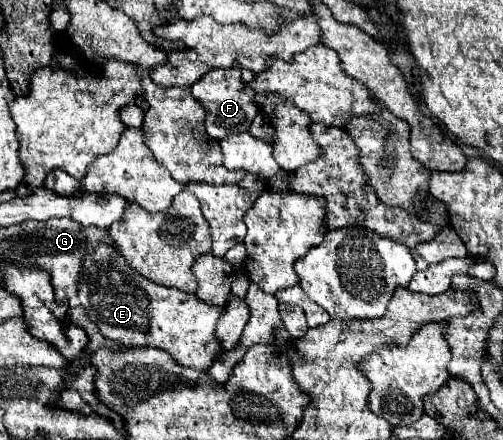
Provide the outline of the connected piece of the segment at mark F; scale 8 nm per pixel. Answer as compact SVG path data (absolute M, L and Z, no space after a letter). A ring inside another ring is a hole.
M233 65L229 69L217 69L217 71L209 71L205 77L201 77L193 87L193 97L201 101L201 105L207 111L205 117L205 129L209 133L209 137L221 141L223 137L227 137L229 133L241 133L247 131L253 117L257 115L257 105L253 103L253 95L247 91L245 83L241 81L241 69L239 65Z

